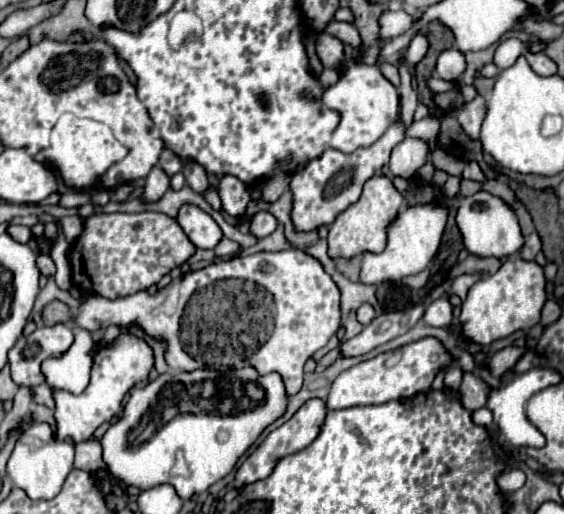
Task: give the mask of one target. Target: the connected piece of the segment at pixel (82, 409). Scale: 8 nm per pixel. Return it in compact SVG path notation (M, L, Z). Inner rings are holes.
M123 334L119 336L111 346L97 344L93 354L93 370L91 370L91 382L87 390L79 396L73 396L71 392L53 392L55 396L55 420L57 420L57 438L65 440L71 438L75 444L85 442L91 438L91 434L97 430L99 424L111 420L123 406L125 396L129 390L147 380L147 374L153 366L153 350L145 344L145 340Z

